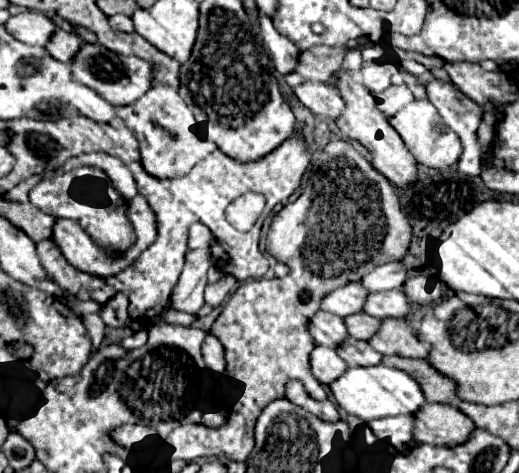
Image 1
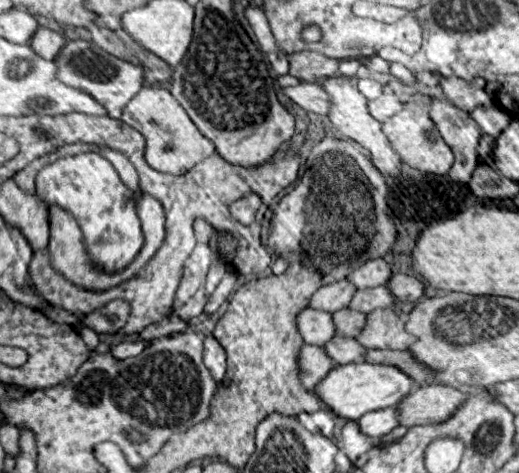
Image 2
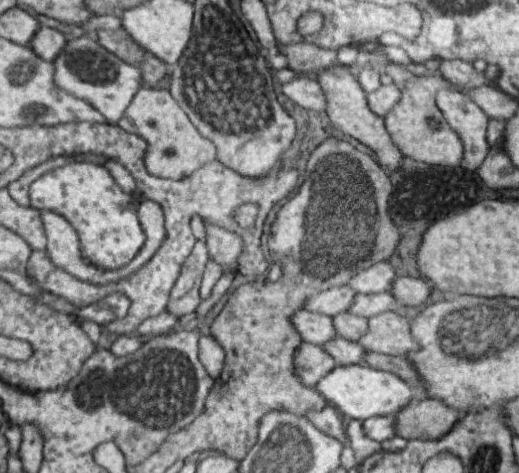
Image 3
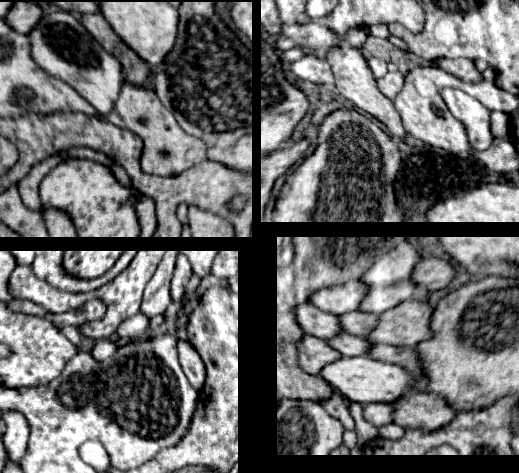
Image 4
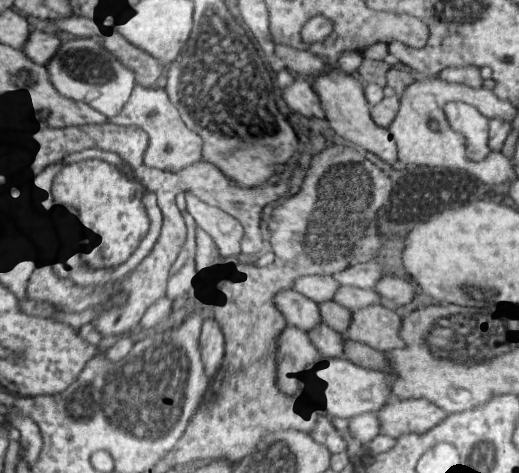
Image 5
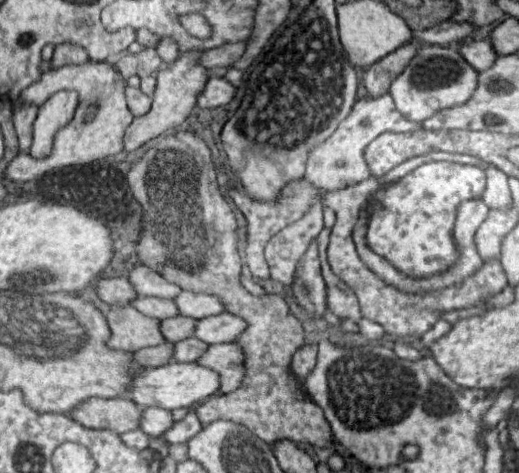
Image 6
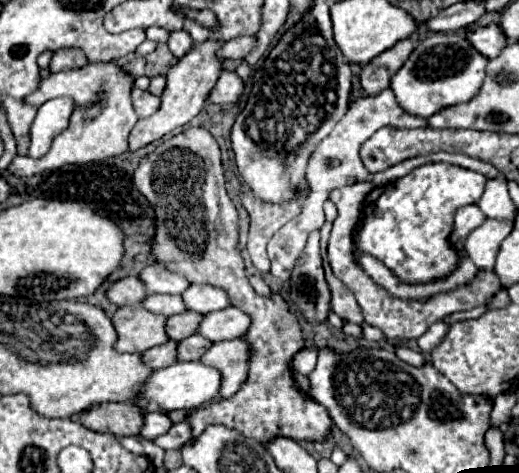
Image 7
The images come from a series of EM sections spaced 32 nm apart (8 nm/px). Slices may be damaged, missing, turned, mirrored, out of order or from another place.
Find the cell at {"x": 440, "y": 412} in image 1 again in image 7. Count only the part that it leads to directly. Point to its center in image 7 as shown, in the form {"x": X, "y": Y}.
{"x": 122, "y": 420}

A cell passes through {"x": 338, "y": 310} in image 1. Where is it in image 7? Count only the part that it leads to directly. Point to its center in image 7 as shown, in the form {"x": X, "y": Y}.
{"x": 198, "y": 297}

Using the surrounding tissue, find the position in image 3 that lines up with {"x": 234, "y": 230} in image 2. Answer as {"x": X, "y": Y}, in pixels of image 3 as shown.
{"x": 233, "y": 234}

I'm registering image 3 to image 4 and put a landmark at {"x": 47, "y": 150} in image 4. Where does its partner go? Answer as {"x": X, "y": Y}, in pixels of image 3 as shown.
{"x": 43, "y": 155}

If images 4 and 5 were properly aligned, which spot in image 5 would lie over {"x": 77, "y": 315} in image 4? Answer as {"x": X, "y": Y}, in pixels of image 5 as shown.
{"x": 99, "y": 309}

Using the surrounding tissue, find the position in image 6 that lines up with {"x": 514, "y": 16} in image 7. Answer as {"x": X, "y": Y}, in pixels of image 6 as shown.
{"x": 509, "y": 31}

